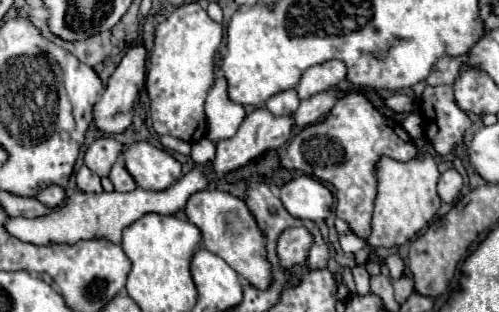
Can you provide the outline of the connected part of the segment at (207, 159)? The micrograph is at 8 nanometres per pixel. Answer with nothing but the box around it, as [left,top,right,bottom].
[191,138,216,166]

